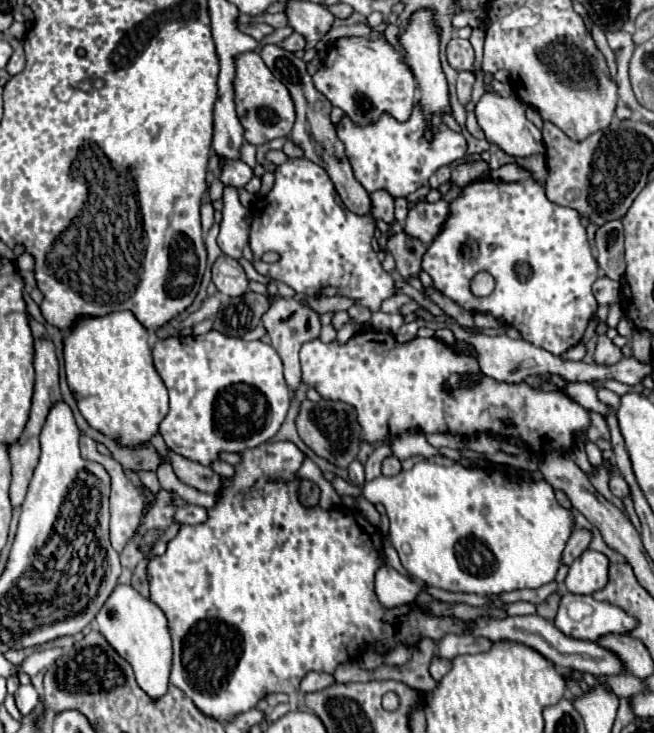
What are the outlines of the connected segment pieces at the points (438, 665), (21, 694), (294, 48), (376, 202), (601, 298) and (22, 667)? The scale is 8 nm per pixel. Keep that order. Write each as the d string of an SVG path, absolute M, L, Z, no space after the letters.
M433 658L433 662L431 662L431 676L433 676L433 680L435 682L441 682L441 678L449 672L449 668L451 668L451 662L449 660L441 660L441 658Z
M33 684L19 686L19 690L15 692L15 704L23 716L31 714L39 704L39 692L35 690L35 686Z
M293 32L293 34L287 36L279 46L281 46L283 50L287 50L287 52L299 52L299 50L305 48L305 38L303 38L301 34Z
M375 190L375 194L371 194L371 202L373 202L373 216L381 218L385 222L393 222L393 208L395 208L395 198L391 198L391 194L387 194L387 190Z
M603 276L593 284L593 294L595 294L599 304L617 302L617 300L621 300L621 284L615 282L615 280L609 280L607 276Z
M49 648L49 650L33 652L31 656L27 656L27 658L19 664L19 672L25 672L25 674L29 674L29 676L35 676L37 672L45 670L47 666L51 666L51 662L55 662L61 654L63 654L63 648Z

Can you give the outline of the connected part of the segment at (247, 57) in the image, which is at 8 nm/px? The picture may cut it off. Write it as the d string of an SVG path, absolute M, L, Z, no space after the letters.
M245 52L235 58L235 106L237 116L245 128L245 140L259 146L273 138L287 136L295 122L295 110L293 100L287 92L287 88L271 74L271 70L265 66L263 58L257 52Z

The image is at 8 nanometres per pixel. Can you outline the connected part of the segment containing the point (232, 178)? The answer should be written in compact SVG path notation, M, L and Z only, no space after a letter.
M223 160L221 182L223 186L243 188L253 178L253 170L243 160Z

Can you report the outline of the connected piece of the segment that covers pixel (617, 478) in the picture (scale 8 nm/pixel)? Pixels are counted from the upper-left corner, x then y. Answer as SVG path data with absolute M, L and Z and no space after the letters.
M615 474L615 476L609 478L609 488L611 488L611 492L613 492L617 498L629 496L629 486L627 486L627 482L623 480L621 474Z

